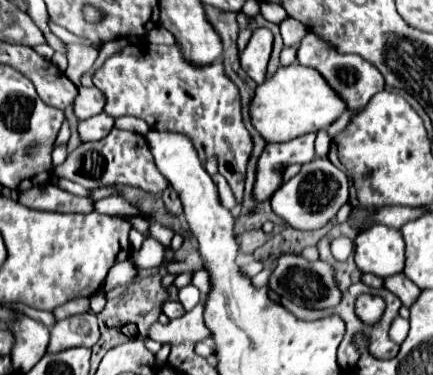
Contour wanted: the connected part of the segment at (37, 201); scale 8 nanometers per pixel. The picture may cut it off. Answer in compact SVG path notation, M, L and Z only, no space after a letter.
M46 184L40 188L32 188L28 192L18 194L18 202L32 210L44 210L44 212L92 212L92 200L80 198L70 192L64 192L56 188L54 184Z

